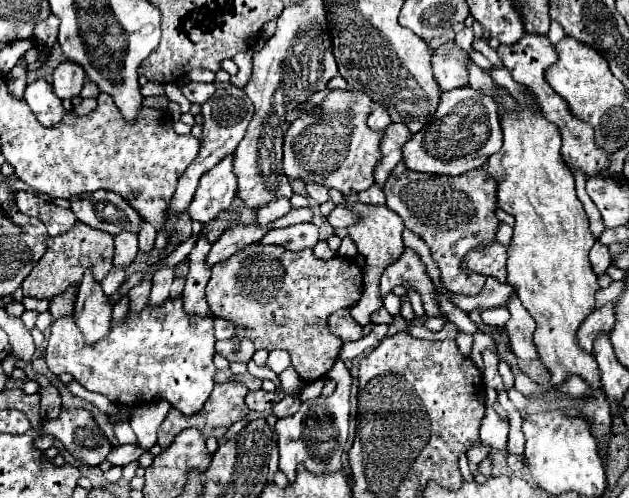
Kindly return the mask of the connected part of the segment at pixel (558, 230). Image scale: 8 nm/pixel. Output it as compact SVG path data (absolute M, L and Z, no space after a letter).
M492 66L488 72L496 84L496 90L506 90L514 98L514 102L518 104L518 108L514 108L514 110L506 110L506 108L498 106L500 108L500 126L504 132L504 144L494 156L490 156L488 164L484 166L486 172L490 172L490 176L494 176L494 180L498 180L498 208L512 214L516 220L514 222L514 236L508 246L508 284L514 284L514 288L518 288L518 298L522 300L524 308L536 320L534 342L538 346L540 360L544 362L544 366L552 374L552 384L558 386L568 376L578 374L596 390L594 400L580 400L580 402L584 404L584 408L582 408L584 418L588 422L594 422L590 426L594 438L598 440L600 448L606 450L608 436L610 436L610 420L612 420L610 404L602 392L600 372L598 372L598 364L596 364L594 356L586 354L576 344L576 330L582 324L582 320L592 312L594 292L598 290L596 274L592 272L592 266L588 262L588 252L594 244L594 236L590 232L590 222L588 222L588 216L584 212L582 202L576 196L574 176L566 168L566 164L560 156L558 128L542 116L542 110L536 102L536 96L526 86L516 84L512 80L512 76L506 72L506 68Z

